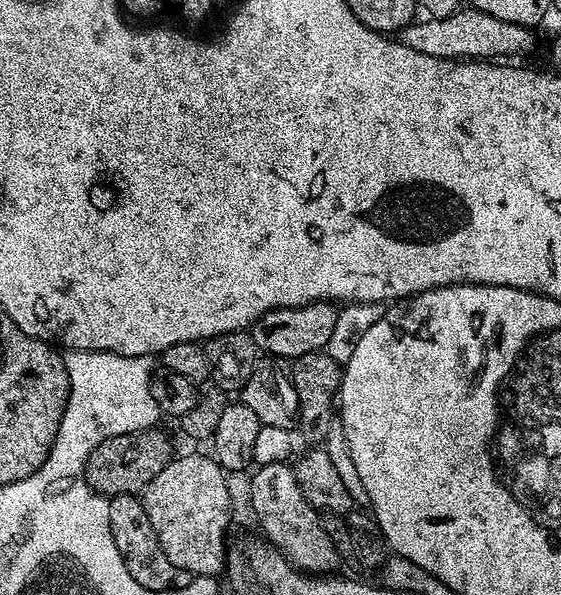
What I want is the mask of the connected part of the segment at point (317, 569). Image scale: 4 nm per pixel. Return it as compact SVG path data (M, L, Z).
M288 462L263 463L256 468L249 483L249 503L259 526L265 530L264 538L276 547L298 571L313 577L325 577L337 567L338 544L333 542L330 529L321 524L322 516L312 507L299 489L297 472Z

